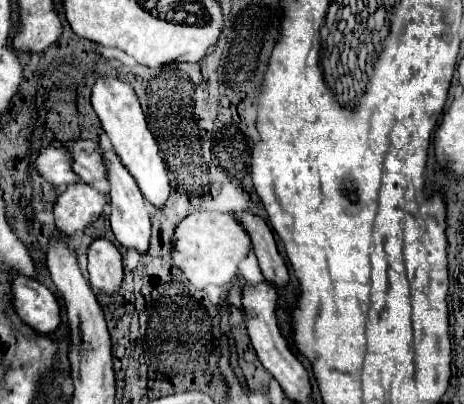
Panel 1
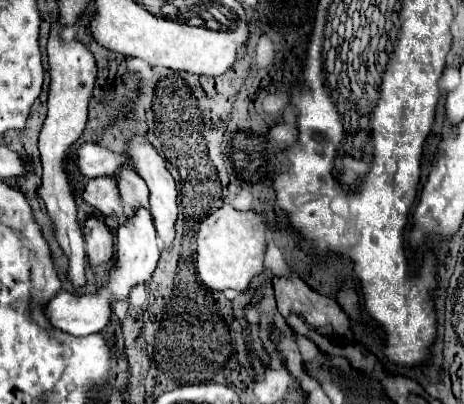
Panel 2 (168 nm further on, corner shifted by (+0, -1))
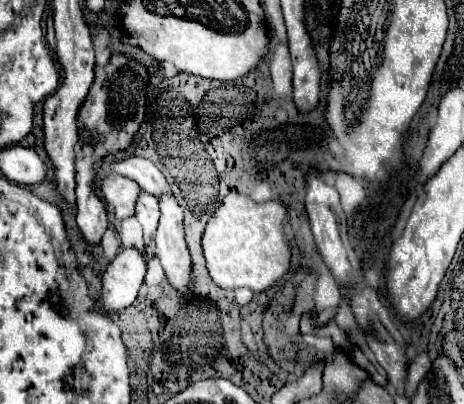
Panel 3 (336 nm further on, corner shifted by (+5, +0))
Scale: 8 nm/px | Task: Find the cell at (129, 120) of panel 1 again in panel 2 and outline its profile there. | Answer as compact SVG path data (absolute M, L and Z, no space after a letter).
M133 133L129 139L127 139L127 157L129 157L129 165L135 173L139 173L141 179L145 179L147 187L149 187L149 211L153 215L153 221L155 221L155 229L161 237L161 241L169 247L173 237L175 237L175 219L177 219L177 187L175 187L175 181L171 177L171 173L167 171L165 167L165 159L157 153L157 149L149 143L147 137L139 135L139 133Z

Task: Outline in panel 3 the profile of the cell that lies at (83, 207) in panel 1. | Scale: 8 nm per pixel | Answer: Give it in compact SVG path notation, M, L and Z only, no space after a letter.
M110 174L106 180L102 180L102 196L108 204L114 206L116 220L124 220L134 214L136 200L140 196L140 186L134 180L128 180L124 176Z

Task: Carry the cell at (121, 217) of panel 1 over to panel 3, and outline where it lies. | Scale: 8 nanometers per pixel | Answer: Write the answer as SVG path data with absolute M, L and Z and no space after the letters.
M124 248L104 274L102 302L96 304L96 310L112 314L128 308L138 296L146 268L148 264L136 248Z

